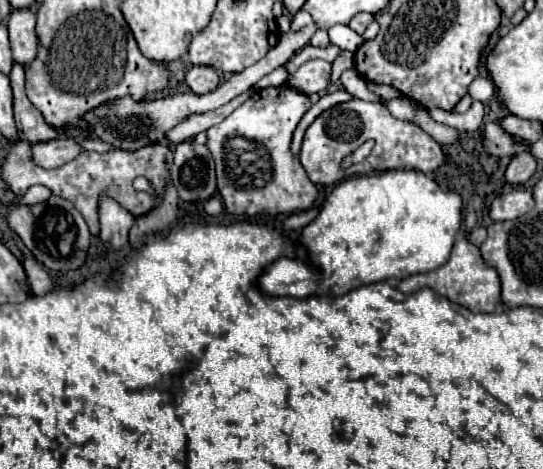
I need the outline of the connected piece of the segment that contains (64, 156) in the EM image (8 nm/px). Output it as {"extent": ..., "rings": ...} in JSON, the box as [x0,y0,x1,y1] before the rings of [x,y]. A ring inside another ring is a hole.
{"extent":[32,137,84,169],"rings":[[[56,137],[46,143],[34,143],[32,145],[32,157],[34,163],[44,167],[44,169],[56,169],[62,167],[64,163],[76,159],[84,149],[80,147],[78,141],[70,137]]]}

